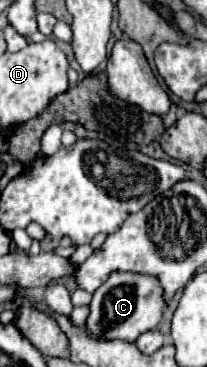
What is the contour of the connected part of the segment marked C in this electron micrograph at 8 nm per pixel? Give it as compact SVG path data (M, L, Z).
M115 271L109 275L109 279L93 293L93 301L89 305L91 313L87 319L87 329L95 337L103 339L123 339L123 341L135 341L145 331L151 331L161 321L161 313L165 307L163 299L163 287L161 283L143 273L121 273Z

